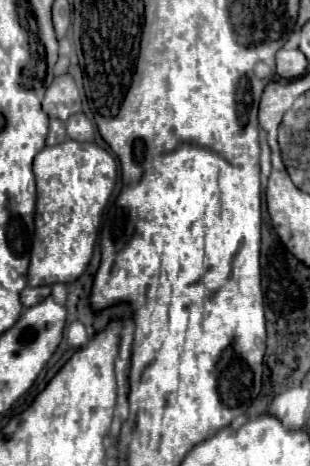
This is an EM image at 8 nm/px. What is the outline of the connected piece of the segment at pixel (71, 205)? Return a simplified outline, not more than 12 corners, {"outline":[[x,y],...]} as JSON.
{"outline":[[67,139],[33,161],[31,287],[91,261],[117,162]]}

